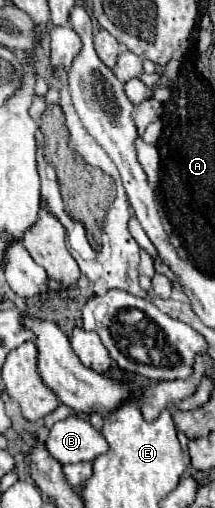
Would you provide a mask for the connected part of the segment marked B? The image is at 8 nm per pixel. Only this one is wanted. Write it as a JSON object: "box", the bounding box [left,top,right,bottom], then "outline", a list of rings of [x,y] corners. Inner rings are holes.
{"box":[46,417,108,465],"outline":[[[66,417],[64,421],[58,421],[50,429],[46,447],[62,465],[94,461],[98,455],[108,451],[108,443],[102,433],[82,417]]]}

